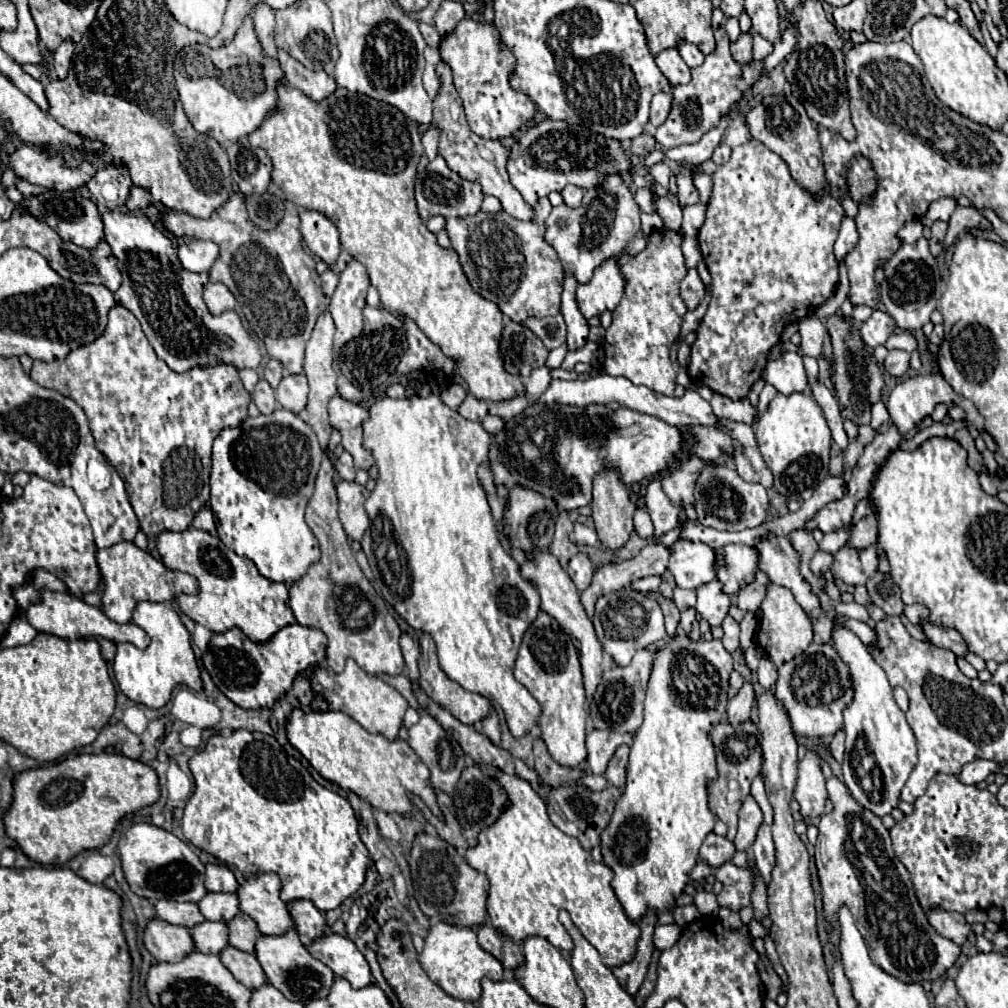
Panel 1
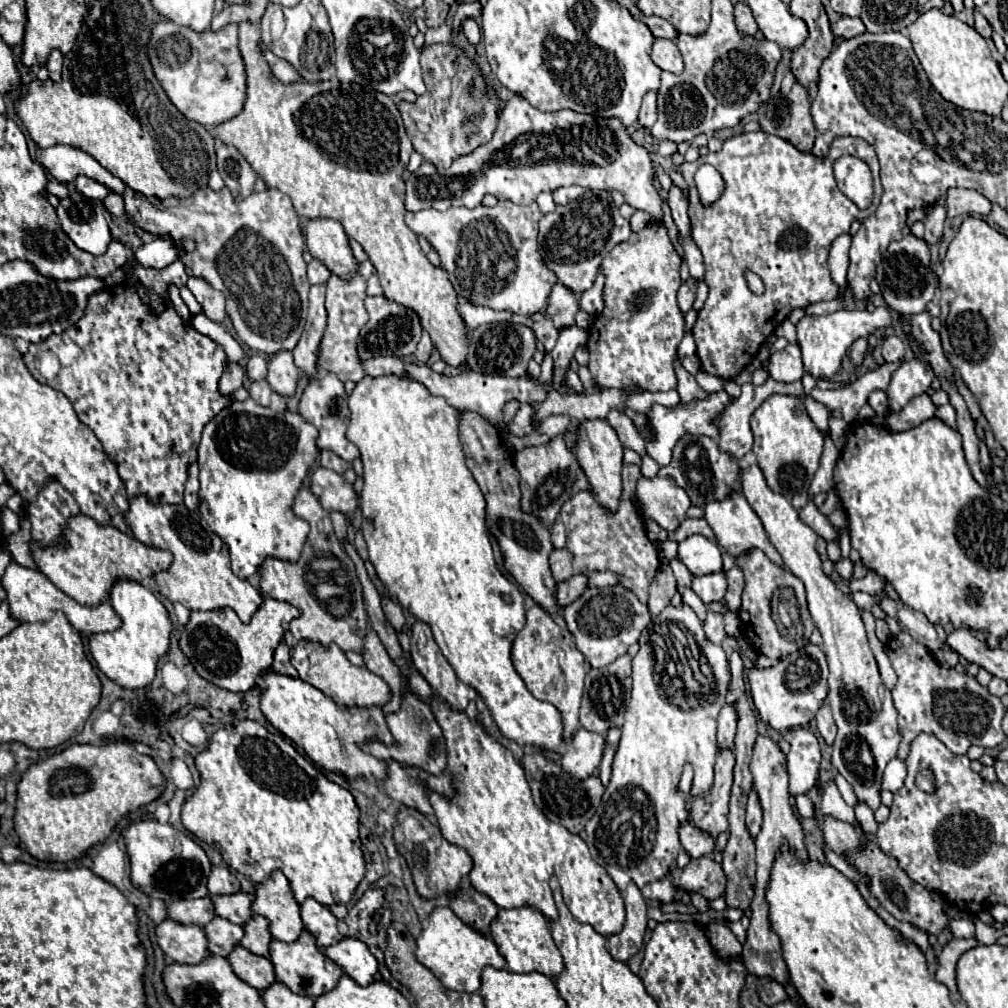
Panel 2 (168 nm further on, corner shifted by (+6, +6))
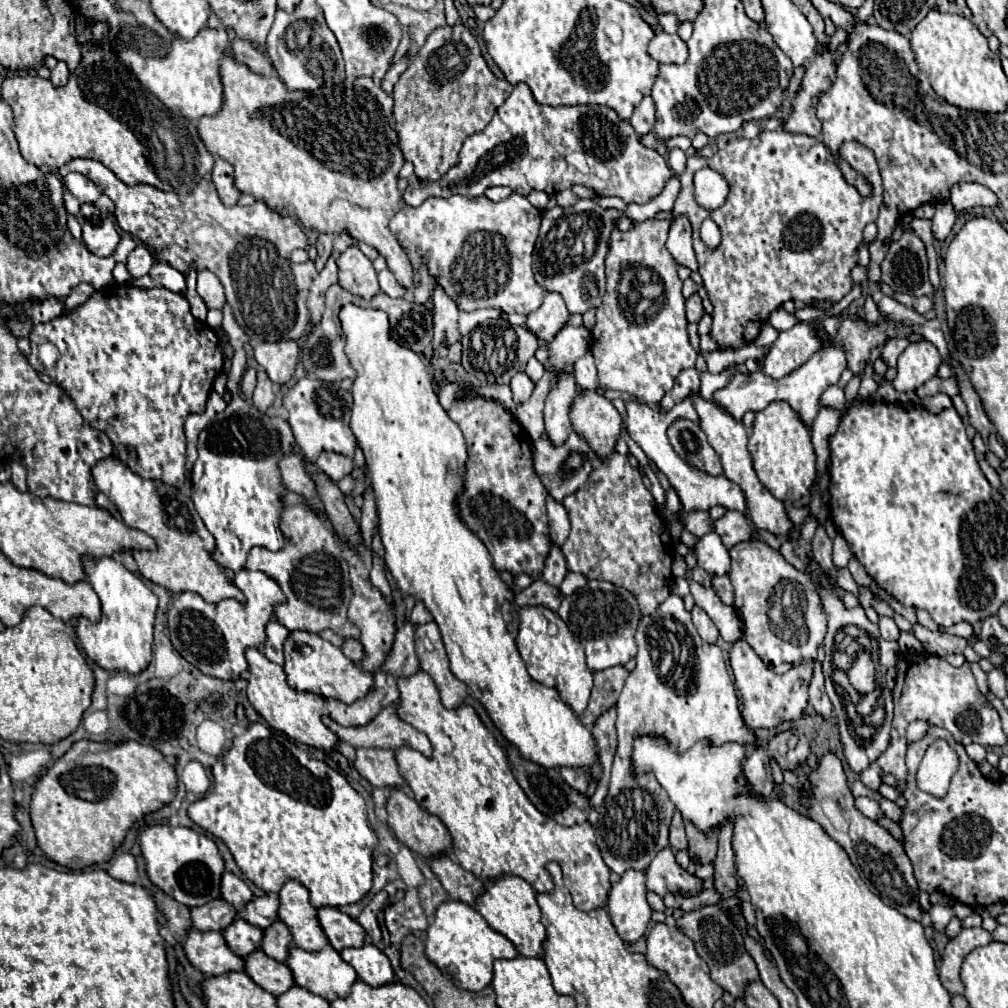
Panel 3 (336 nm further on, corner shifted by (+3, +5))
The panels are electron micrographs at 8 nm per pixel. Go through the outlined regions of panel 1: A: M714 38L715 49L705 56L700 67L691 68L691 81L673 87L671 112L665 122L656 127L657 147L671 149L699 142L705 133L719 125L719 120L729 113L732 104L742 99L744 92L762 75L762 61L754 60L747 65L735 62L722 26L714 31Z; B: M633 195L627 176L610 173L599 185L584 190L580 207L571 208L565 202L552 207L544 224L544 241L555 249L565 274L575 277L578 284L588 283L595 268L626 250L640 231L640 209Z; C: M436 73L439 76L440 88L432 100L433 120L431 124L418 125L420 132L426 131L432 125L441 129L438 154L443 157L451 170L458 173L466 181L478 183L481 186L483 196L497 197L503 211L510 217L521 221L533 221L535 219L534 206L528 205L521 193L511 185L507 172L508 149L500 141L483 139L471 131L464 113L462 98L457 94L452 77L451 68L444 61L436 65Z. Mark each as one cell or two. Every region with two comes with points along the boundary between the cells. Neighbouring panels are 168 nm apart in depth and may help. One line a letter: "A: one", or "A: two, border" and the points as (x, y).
A: one
B: one
C: one

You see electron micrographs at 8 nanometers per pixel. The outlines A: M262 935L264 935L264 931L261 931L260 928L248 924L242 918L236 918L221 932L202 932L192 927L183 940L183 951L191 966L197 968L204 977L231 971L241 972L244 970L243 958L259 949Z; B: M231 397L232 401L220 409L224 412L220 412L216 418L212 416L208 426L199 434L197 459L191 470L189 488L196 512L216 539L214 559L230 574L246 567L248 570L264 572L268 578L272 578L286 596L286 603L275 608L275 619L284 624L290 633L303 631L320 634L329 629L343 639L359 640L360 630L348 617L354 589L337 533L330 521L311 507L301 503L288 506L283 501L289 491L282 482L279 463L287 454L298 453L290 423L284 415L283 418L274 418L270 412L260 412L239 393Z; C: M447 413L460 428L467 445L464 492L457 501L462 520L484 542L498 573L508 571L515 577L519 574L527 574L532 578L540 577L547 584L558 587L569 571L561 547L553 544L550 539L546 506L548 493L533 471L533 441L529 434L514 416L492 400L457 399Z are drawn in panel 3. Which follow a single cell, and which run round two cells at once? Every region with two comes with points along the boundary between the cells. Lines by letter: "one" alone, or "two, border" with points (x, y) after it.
A: two, border (221, 932), (225, 943), (242, 958)
B: two, border (285, 505), (280, 516), (285, 544), (276, 551), (255, 546), (247, 554), (245, 566)
C: two, border (553, 545), (549, 548), (539, 576)

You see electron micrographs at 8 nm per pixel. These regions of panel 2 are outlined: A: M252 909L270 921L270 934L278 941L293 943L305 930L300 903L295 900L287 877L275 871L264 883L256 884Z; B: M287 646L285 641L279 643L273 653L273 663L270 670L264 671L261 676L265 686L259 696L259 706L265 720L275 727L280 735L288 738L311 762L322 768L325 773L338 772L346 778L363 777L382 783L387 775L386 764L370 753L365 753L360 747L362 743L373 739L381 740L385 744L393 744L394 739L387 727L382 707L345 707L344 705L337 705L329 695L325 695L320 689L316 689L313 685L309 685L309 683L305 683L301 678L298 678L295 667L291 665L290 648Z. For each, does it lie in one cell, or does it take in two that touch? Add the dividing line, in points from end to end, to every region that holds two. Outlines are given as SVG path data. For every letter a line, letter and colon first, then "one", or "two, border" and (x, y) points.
A: one
B: two, border (270, 670), (289, 674), (297, 678)

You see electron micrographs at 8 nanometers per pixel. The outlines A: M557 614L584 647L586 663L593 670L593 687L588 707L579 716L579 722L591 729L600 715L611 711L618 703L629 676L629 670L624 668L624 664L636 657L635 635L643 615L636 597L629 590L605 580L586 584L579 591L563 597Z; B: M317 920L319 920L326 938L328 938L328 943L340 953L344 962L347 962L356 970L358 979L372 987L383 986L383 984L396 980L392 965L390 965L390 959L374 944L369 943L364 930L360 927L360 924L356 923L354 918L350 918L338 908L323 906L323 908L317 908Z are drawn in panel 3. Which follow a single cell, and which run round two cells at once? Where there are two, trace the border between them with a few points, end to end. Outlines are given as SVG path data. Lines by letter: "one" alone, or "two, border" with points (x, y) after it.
A: two, border (623, 665), (614, 665), (593, 672)
B: two, border (367, 941), (358, 946), (343, 947), (338, 952)

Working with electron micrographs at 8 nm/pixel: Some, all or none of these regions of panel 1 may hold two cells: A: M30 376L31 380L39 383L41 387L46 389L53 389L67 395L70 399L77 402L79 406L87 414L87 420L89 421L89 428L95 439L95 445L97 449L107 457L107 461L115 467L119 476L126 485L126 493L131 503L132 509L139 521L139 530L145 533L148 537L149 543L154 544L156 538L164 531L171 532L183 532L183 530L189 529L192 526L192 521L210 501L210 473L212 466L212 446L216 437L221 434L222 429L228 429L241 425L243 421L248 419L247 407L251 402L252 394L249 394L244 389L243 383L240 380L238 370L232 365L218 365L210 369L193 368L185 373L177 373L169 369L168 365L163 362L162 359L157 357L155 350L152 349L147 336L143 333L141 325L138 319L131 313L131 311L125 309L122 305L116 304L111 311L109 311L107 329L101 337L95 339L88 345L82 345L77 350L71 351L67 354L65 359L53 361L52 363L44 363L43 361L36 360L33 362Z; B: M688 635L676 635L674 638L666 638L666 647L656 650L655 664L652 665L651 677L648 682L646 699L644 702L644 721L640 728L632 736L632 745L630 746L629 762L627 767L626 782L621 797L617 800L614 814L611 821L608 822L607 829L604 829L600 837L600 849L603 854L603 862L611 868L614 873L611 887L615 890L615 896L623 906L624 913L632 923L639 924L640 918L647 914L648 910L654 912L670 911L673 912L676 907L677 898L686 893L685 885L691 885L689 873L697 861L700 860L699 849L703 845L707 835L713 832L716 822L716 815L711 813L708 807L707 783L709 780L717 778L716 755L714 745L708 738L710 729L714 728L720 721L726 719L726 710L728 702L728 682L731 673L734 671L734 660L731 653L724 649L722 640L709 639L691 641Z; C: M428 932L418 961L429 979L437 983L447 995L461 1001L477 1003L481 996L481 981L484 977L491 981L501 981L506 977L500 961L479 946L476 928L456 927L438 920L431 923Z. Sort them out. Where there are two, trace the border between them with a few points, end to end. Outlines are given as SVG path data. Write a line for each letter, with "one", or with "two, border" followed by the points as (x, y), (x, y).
A: one
B: one
C: one

